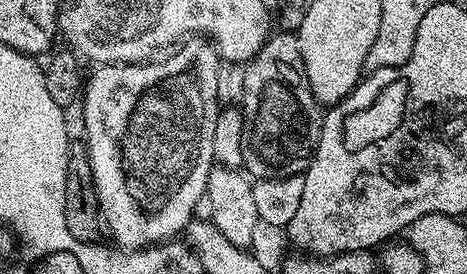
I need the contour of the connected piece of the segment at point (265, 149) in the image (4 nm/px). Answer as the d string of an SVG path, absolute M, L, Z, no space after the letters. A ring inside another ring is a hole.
M274 33L273 40L262 44L258 53L252 59L248 60L244 67L244 80L242 81L242 97L238 100L238 107L244 114L244 124L240 127L240 155L244 158L243 170L247 172L253 180L258 179L280 179L284 175L303 175L307 171L312 154L316 152L316 146L320 140L320 124L322 122L322 107L316 102L314 93L310 89L308 79L304 75L304 62L300 56L300 40L292 33Z

